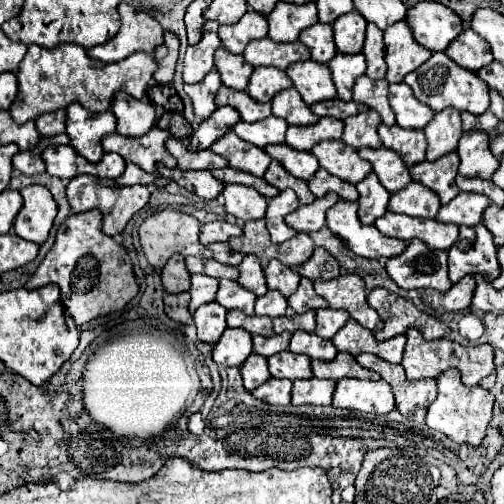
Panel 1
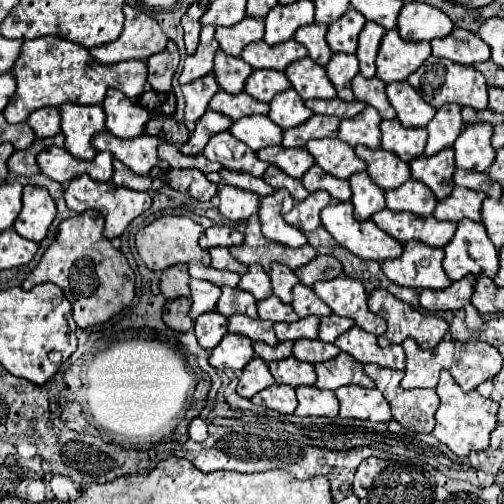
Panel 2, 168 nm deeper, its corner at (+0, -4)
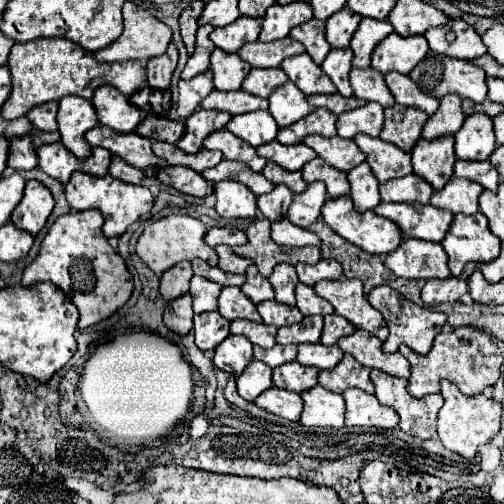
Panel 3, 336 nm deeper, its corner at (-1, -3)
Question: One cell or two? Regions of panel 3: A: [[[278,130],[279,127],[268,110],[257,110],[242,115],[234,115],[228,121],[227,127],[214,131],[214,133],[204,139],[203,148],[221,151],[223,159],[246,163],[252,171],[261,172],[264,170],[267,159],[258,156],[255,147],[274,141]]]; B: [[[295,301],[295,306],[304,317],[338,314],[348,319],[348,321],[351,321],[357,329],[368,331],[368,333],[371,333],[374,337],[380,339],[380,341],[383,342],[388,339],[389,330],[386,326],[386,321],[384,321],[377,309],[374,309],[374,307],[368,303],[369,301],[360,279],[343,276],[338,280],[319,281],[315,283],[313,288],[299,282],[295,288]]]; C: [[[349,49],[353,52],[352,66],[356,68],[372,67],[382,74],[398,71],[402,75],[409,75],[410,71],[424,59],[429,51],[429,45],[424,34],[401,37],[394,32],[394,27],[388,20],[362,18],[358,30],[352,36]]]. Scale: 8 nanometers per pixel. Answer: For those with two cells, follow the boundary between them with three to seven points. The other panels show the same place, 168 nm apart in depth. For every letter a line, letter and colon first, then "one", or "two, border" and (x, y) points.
A: two, border (225, 128), (240, 138), (254, 147)
B: two, border (313, 287), (313, 290), (331, 306), (335, 313)
C: two, border (393, 32), (390, 32), (371, 52), (371, 66)

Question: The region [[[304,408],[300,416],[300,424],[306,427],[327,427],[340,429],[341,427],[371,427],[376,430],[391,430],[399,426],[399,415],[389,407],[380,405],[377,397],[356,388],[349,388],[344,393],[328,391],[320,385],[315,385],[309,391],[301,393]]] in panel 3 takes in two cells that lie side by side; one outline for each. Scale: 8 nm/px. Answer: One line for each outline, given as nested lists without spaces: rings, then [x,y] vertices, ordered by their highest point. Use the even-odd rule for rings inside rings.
[[[315,385],[309,391],[302,392],[301,397],[304,408],[300,416],[300,424],[306,427],[331,429],[345,427],[345,401],[341,394]]]
[[[349,388],[341,395],[345,401],[345,426],[375,427],[376,430],[391,430],[399,426],[399,415],[380,405],[373,394]]]

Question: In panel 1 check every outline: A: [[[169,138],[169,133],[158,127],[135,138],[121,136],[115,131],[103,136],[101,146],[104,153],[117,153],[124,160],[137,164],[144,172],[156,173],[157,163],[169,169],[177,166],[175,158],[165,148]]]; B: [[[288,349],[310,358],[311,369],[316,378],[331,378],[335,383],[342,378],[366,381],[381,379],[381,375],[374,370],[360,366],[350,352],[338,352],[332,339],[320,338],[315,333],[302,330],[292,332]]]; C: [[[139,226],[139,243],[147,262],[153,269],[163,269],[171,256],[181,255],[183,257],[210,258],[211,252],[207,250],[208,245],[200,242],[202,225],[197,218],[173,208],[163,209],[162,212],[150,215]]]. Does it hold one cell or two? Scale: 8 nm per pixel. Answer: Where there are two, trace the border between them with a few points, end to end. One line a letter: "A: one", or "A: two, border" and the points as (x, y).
A: one
B: two, border (338, 352), (331, 359), (310, 359)
C: one

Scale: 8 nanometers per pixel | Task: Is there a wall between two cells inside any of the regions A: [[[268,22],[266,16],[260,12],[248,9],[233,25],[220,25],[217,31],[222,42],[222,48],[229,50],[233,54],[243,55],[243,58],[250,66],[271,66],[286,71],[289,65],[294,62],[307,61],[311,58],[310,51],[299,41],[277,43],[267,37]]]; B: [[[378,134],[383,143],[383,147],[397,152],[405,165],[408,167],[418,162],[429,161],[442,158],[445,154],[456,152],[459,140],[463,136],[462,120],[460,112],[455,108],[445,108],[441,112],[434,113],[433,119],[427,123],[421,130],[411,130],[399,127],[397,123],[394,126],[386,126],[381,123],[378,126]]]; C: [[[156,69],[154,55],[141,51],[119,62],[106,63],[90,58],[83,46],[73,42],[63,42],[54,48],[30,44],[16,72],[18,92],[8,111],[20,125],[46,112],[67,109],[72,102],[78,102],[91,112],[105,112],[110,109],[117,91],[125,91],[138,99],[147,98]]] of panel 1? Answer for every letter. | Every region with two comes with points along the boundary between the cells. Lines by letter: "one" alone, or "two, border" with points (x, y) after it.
A: two, border (266, 37), (253, 39), (242, 50), (242, 54)
B: two, border (422, 128), (427, 140), (426, 158)
C: one

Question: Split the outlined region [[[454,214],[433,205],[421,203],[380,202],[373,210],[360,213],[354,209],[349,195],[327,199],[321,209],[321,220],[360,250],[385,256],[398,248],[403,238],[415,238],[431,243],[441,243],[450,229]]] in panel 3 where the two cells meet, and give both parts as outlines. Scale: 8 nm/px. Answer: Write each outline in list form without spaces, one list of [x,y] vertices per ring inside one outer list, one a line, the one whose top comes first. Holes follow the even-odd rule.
[[[349,195],[327,199],[327,202],[322,206],[320,219],[324,220],[324,223],[329,225],[333,231],[336,231],[337,235],[344,237],[356,247],[360,247],[360,250],[383,257],[397,249],[403,239],[396,223],[391,219],[376,215],[374,210],[365,211],[364,213],[356,211]]]
[[[380,202],[373,210],[376,215],[396,223],[403,238],[415,238],[431,243],[442,242],[454,218],[451,211],[418,202]]]

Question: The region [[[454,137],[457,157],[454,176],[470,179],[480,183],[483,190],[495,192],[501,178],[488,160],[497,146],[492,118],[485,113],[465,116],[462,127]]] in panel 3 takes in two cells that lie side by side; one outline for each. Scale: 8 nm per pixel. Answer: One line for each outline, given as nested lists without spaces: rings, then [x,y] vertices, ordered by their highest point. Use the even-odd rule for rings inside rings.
[[[485,113],[465,116],[460,130],[454,134],[455,155],[466,161],[485,161],[496,149],[492,118]]]
[[[457,159],[454,165],[454,176],[461,179],[470,179],[473,182],[480,183],[483,190],[497,190],[499,181],[498,171],[492,166],[489,160],[485,161],[466,161]]]

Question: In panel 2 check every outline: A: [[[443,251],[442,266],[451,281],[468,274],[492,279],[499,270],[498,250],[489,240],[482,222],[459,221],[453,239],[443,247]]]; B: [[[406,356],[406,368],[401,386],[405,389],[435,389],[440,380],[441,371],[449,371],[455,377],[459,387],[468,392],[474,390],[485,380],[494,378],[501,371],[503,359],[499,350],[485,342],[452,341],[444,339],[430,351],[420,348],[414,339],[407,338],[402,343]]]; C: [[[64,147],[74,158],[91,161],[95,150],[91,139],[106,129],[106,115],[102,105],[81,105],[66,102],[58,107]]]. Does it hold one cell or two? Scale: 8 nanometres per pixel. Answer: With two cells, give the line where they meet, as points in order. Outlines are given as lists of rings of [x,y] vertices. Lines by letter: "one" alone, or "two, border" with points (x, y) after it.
A: one
B: one
C: one

